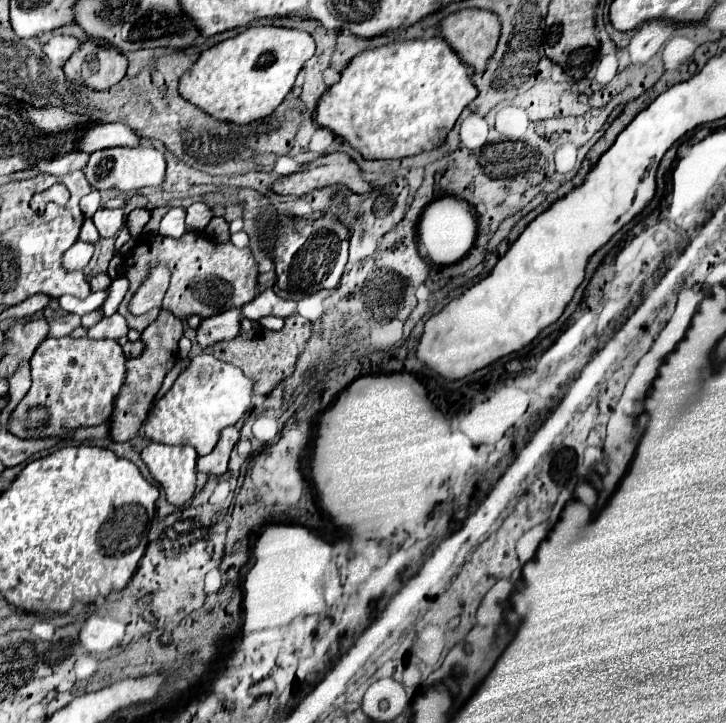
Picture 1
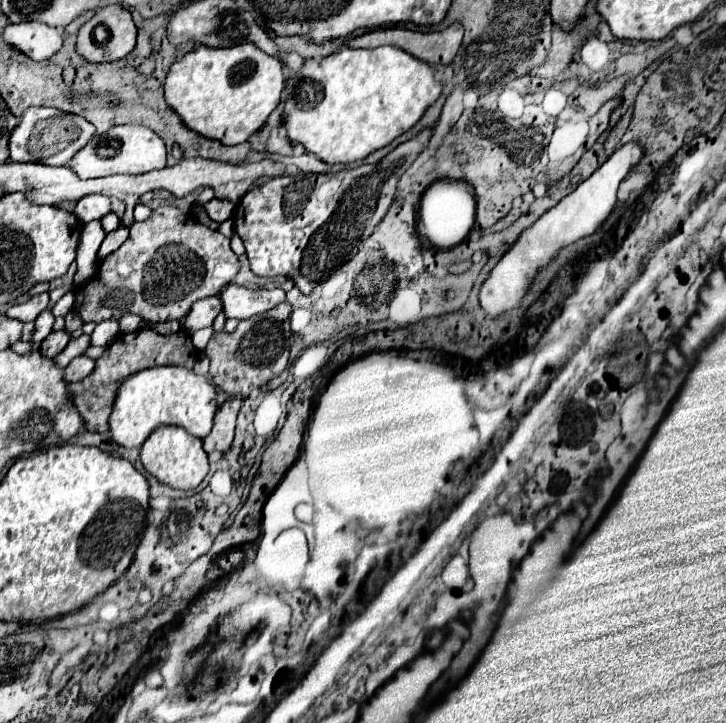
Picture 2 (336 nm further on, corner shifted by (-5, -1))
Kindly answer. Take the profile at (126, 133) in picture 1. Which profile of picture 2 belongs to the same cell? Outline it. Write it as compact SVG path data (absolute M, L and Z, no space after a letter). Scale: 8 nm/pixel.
M31 107L19 117L19 125L11 131L9 161L29 161L43 165L67 165L67 161L95 135L95 127L83 117L69 115L55 107Z

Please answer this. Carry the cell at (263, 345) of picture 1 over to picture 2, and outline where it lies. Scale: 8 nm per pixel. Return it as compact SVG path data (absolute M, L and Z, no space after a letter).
M285 301L275 305L267 313L249 317L237 325L233 333L213 333L211 341L205 347L205 355L211 359L209 377L217 387L221 387L229 397L241 395L247 397L251 389L267 385L277 377L289 361L291 345L291 327L289 327L291 305Z

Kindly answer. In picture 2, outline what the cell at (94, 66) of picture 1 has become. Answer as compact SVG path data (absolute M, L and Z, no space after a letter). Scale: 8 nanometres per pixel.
M121 5L99 9L79 31L77 51L91 63L123 59L135 47L137 27Z

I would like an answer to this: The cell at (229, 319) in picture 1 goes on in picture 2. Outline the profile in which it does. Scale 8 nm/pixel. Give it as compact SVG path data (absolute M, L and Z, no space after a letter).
M217 295L199 299L199 301L195 301L191 311L183 319L183 331L191 333L191 331L197 331L197 329L203 329L203 327L211 327L213 319L219 313L221 313L221 299Z

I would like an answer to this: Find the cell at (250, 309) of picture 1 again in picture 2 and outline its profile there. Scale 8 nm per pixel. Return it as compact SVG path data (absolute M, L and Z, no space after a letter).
M235 283L227 285L221 293L221 303L223 303L223 313L225 317L233 319L249 319L253 315L265 313L271 307L279 305L285 301L285 291L283 289L245 289Z

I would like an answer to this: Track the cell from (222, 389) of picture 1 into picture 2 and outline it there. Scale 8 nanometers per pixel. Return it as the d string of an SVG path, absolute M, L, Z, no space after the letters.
M149 367L129 375L119 385L109 417L109 433L111 439L123 447L141 447L151 431L159 425L185 427L187 433L203 439L213 427L215 409L217 395L207 377L195 375L185 367Z

